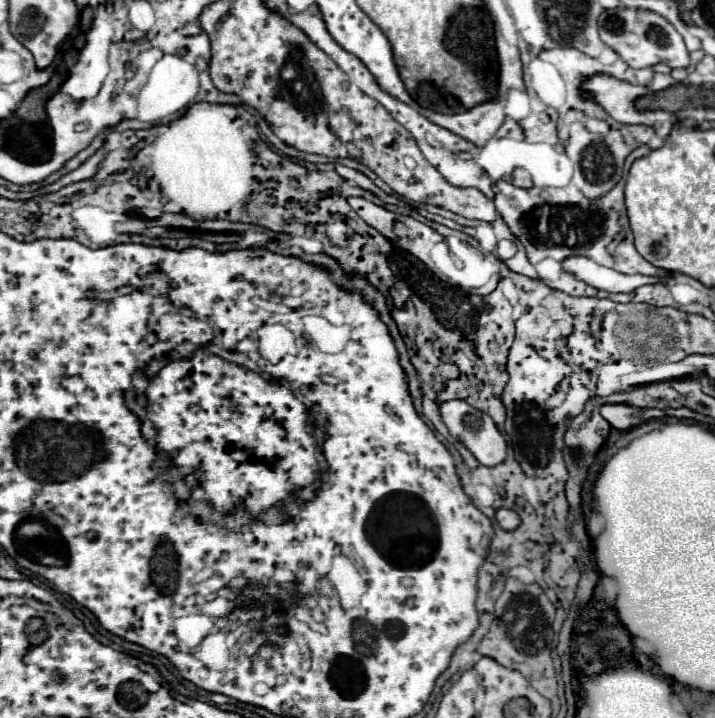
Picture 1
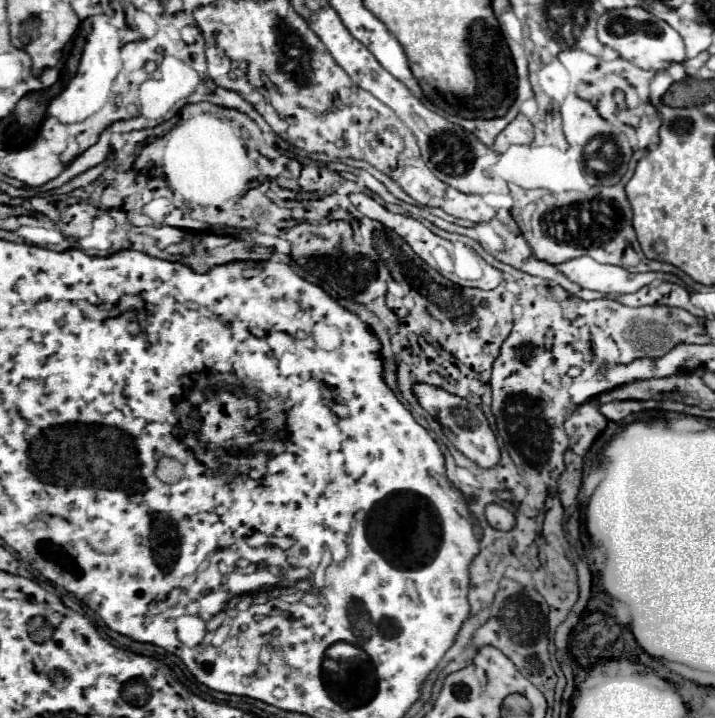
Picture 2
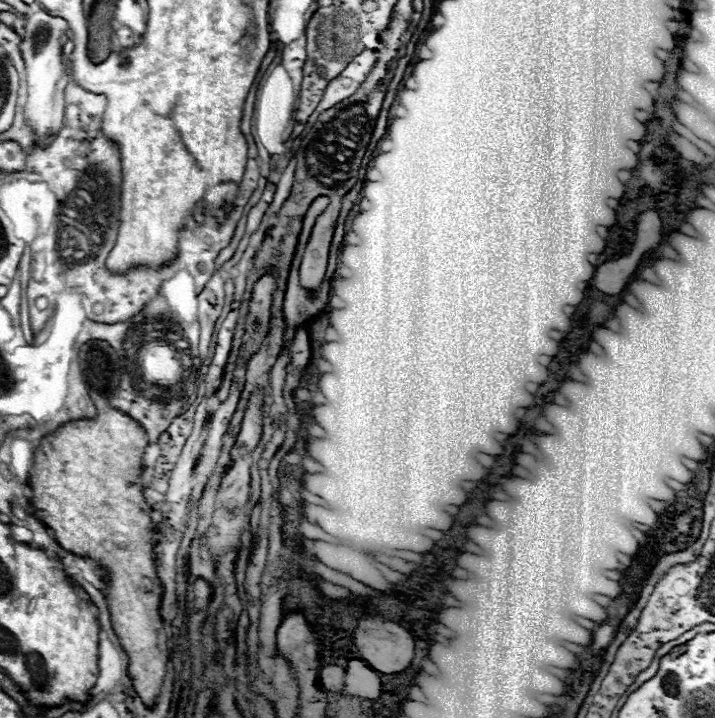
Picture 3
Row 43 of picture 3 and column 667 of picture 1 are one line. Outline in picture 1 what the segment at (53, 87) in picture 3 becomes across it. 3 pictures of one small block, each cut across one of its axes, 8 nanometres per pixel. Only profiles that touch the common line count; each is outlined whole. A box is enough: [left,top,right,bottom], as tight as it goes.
[598,8,692,68]

